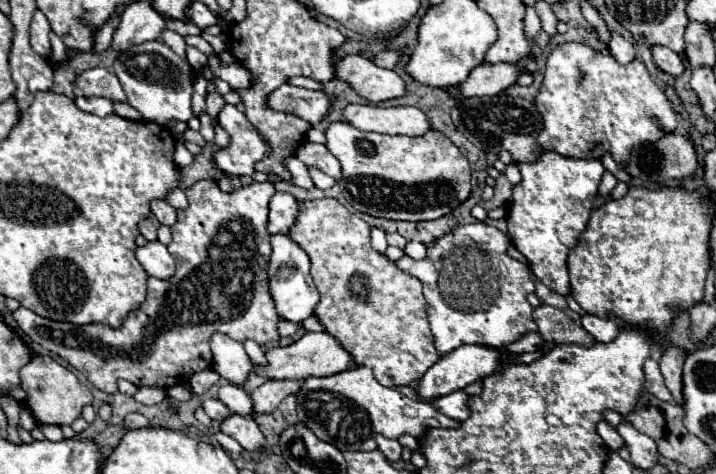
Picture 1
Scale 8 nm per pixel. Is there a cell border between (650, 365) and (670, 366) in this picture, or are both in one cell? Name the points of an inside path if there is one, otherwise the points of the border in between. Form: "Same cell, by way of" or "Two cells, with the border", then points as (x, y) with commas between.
Two cells, with the border (659, 363), (659, 368), (662, 372), (663, 380), (665, 381), (668, 391), (670, 391), (670, 393), (674, 396), (675, 404)

